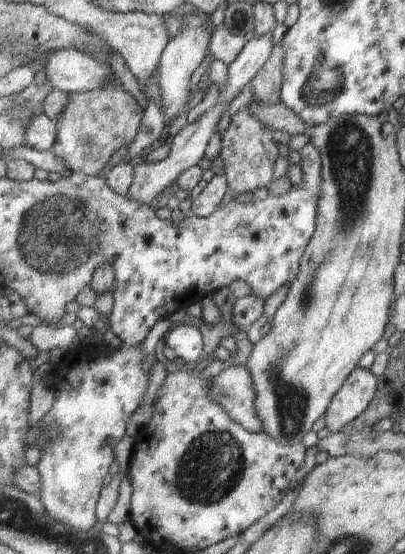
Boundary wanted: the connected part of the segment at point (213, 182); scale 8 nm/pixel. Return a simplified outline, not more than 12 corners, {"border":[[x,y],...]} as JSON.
{"border":[[226,174],[207,178],[190,215],[212,216],[230,189]]}

